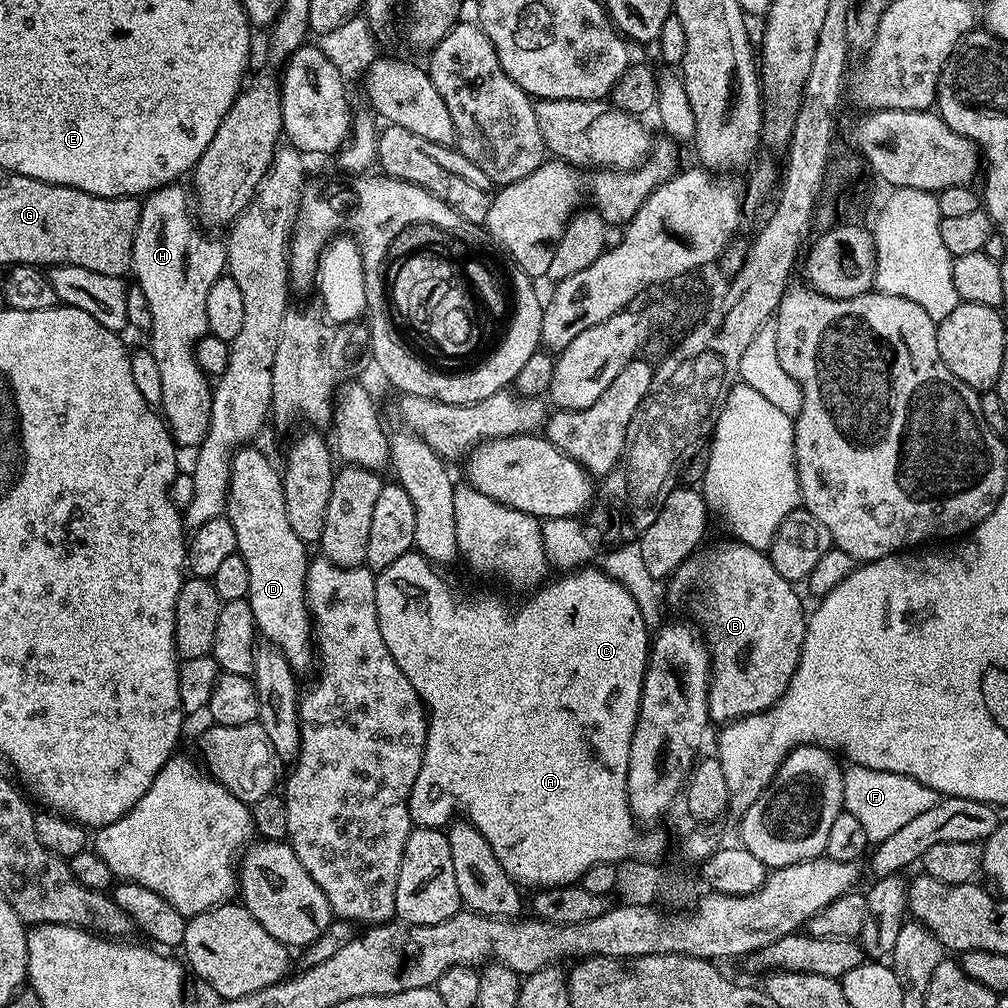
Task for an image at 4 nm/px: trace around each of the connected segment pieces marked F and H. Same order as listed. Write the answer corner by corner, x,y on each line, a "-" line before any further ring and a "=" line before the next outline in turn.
857,764
845,767
844,774
844,807
843,811
854,814
862,827
866,829
866,838
870,842
879,842
898,834
902,826
907,826
918,814
930,810
938,799
938,794
930,786
922,786
909,776
890,774
882,770
870,770
=
169,186
160,188
157,192
147,193
146,199
140,205
140,222
132,251
131,271
136,272
135,283
140,286
150,314
153,315
150,347
162,377
162,398
159,407
162,409
168,431
172,433
172,439
177,445
181,449
195,450
200,447
208,433
212,417
213,390
209,377
205,376
199,361
196,360
196,348
200,339
209,335
206,294
210,294
210,286
225,271
226,248
223,243
215,244
214,241
199,236
185,216
184,192
180,186

